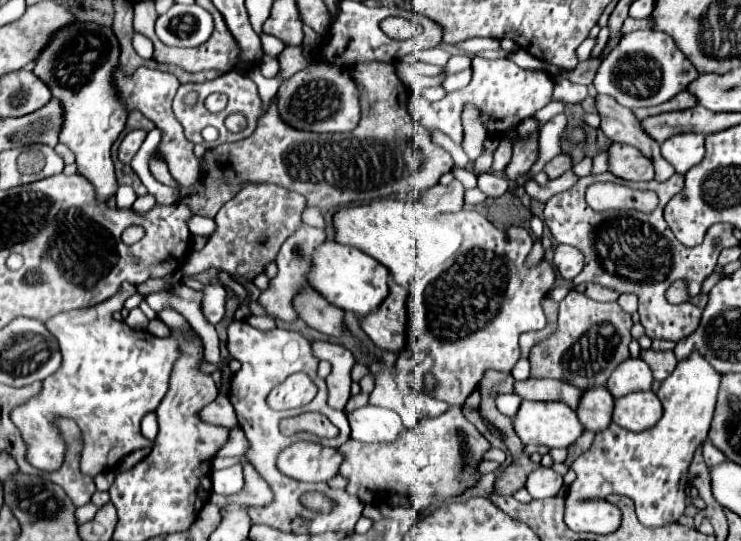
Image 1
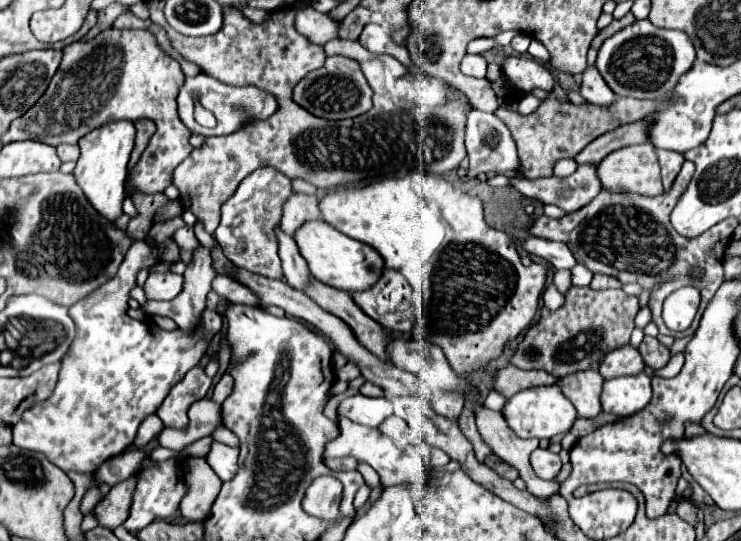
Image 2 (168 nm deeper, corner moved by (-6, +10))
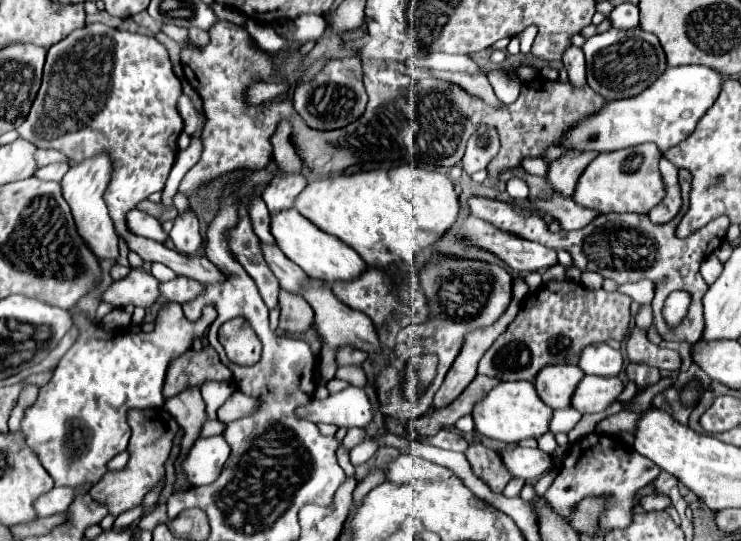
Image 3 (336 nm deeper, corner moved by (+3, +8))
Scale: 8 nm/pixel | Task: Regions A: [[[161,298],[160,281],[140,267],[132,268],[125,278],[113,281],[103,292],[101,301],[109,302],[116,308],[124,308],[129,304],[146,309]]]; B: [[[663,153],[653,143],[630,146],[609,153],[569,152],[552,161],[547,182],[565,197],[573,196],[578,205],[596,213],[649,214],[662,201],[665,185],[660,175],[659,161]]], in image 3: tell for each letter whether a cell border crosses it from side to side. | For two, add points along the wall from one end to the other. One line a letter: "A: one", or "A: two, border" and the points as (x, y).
A: one
B: two, border (597, 153), (577, 179), (573, 195)

